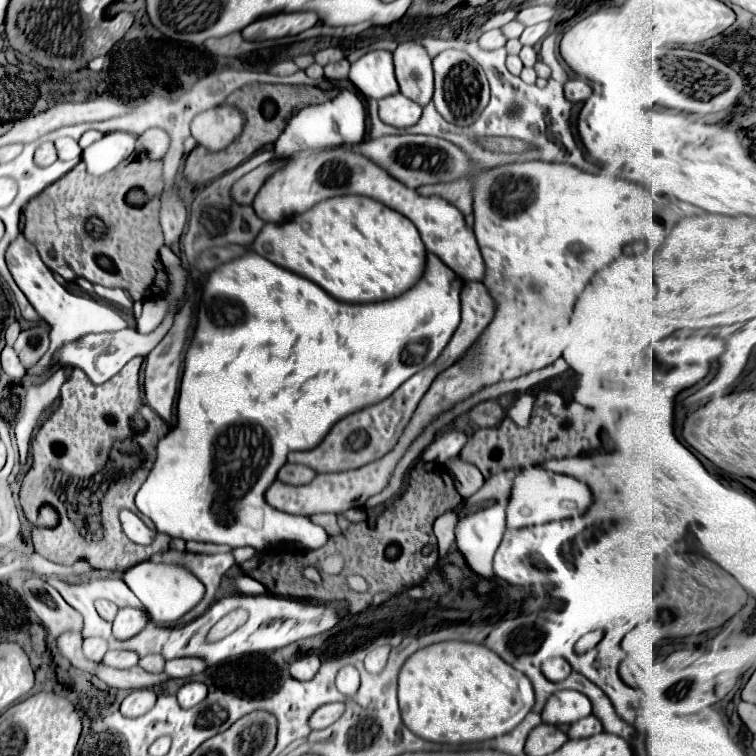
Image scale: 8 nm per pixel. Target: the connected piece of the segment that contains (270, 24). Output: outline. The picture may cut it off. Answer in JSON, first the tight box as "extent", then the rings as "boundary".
{"extent":[242,12,318,40],"boundary":[[[290,12],[290,14],[274,14],[268,18],[260,18],[248,28],[242,30],[244,40],[270,40],[284,38],[288,34],[300,34],[314,24],[318,24],[316,12]]]}

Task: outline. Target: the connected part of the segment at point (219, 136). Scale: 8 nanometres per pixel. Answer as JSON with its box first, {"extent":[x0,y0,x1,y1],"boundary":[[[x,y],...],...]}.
{"extent":[192,106,242,150],"boundary":[[[220,106],[198,114],[192,120],[192,136],[208,150],[226,148],[242,130],[242,114],[236,108]]]}

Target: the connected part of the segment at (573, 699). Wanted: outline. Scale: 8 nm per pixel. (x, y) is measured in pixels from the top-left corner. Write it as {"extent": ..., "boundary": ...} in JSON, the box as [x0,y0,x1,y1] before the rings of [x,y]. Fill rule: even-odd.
{"extent":[542,690,592,724],"boundary":[[[560,690],[552,694],[542,710],[546,724],[572,724],[592,714],[590,700],[576,690]]]}

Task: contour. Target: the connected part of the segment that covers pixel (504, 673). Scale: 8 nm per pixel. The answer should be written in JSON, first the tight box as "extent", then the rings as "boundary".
{"extent":[398,642,534,744],"boundary":[[[438,642],[414,652],[398,676],[398,702],[404,726],[416,736],[440,744],[482,742],[514,730],[534,706],[534,688],[530,680],[506,664],[496,652],[472,642]]]}

